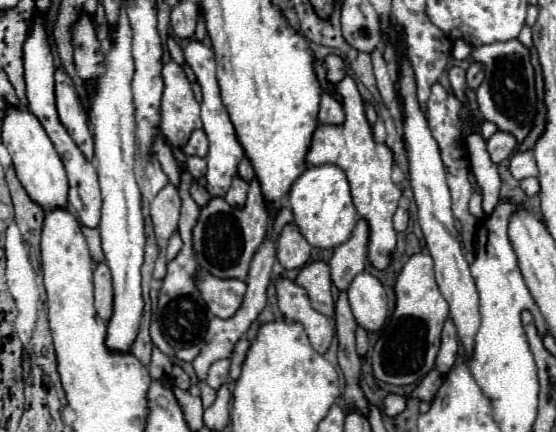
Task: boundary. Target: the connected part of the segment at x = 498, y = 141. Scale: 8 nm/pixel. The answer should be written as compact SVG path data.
M497 130L497 132L487 140L487 150L489 150L491 160L493 160L495 164L499 164L501 160L509 158L509 156L513 154L515 146L517 146L515 138L511 138L511 134L503 134L501 130Z

